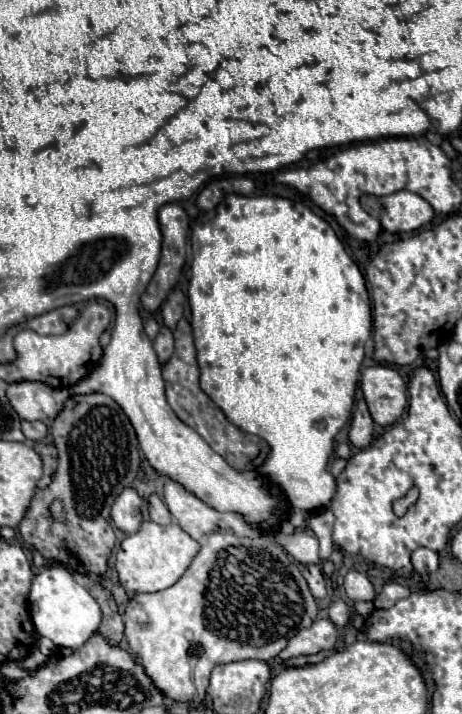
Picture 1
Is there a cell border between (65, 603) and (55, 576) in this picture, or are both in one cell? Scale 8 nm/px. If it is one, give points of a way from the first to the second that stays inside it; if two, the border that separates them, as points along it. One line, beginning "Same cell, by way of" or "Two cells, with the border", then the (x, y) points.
Same cell, by way of (60, 580)

